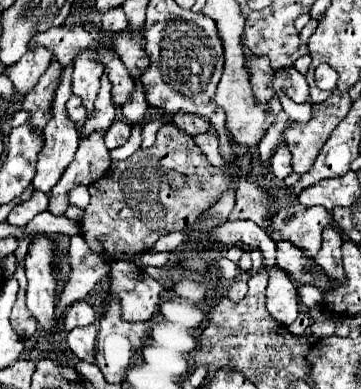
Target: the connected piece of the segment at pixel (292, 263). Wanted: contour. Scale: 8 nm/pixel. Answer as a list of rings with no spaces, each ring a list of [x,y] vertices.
[[[278,241],[276,251],[278,251],[276,263],[278,263],[280,269],[284,269],[286,273],[290,273],[302,285],[306,285],[306,283],[312,281],[312,273],[304,271],[304,267],[306,267],[306,261],[304,261],[306,255],[298,247],[294,247],[290,241]]]

